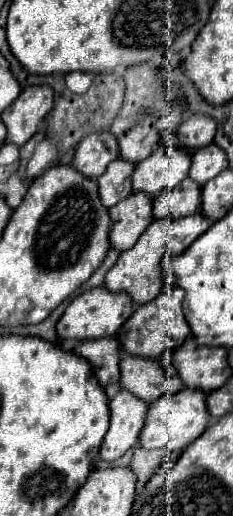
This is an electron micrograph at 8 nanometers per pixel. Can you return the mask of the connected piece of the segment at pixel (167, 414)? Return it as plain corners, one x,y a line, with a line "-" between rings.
183,388
171,396
159,398
155,404
149,406
145,428
141,430
141,446
143,448
161,448
165,452
185,450
191,442
195,442
209,424
209,410
207,410
207,394
197,388

